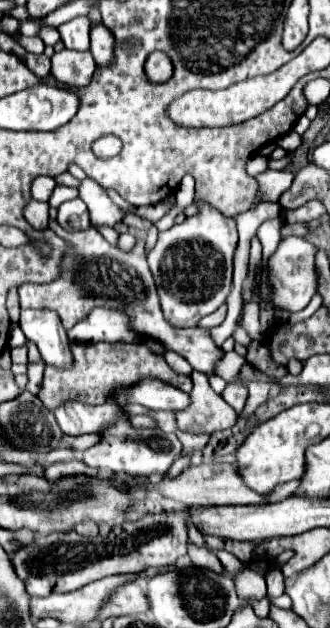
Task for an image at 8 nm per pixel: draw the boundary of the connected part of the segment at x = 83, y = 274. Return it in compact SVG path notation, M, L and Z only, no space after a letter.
M52 220L52 230L72 244L72 250L64 256L62 262L62 276L50 284L24 284L18 288L20 306L22 308L48 308L58 312L66 330L70 330L76 322L88 316L88 312L96 306L106 308L120 308L130 316L134 330L142 336L154 338L162 342L166 348L182 354L194 370L200 370L208 376L216 374L216 362L222 360L224 352L216 346L202 328L180 330L166 322L160 310L156 286L150 274L150 268L144 258L144 240L136 242L132 254L126 254L114 246L110 246L96 228L80 230L80 232L66 232L56 220Z

